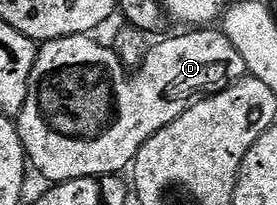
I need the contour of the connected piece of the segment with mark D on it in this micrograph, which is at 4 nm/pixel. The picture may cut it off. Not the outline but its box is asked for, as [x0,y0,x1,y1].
[17,29,247,185]

